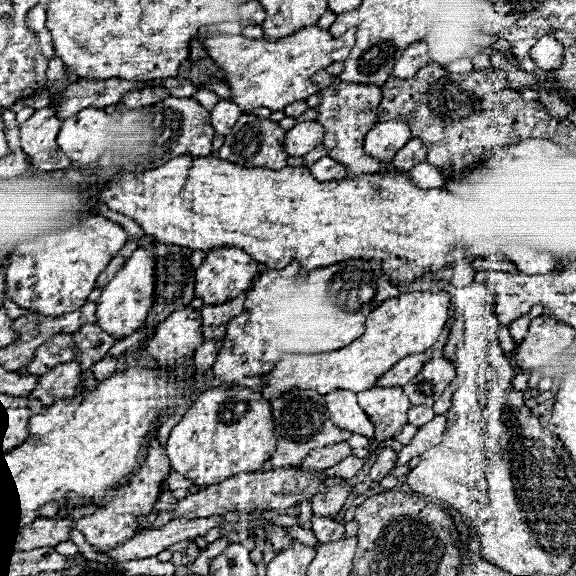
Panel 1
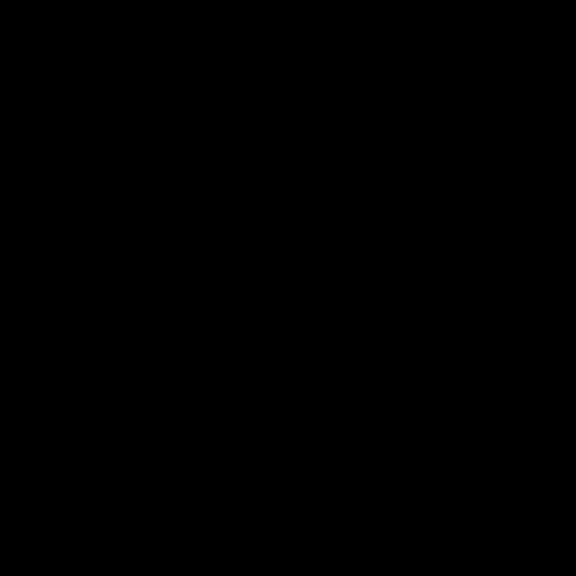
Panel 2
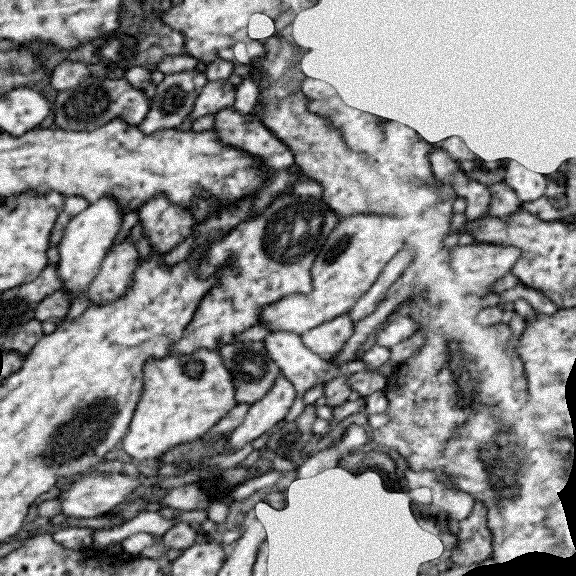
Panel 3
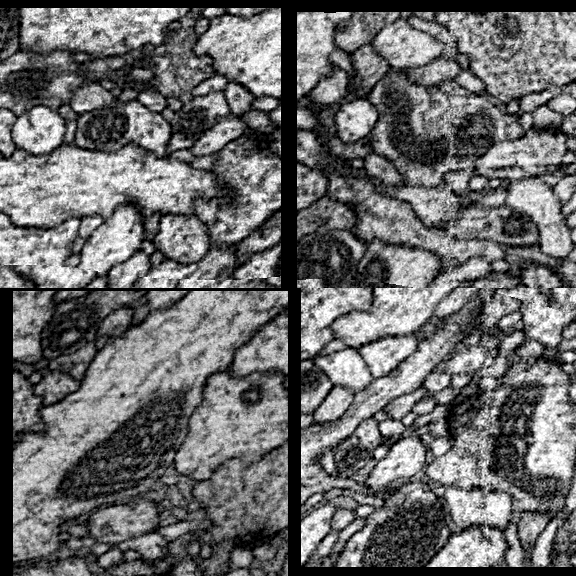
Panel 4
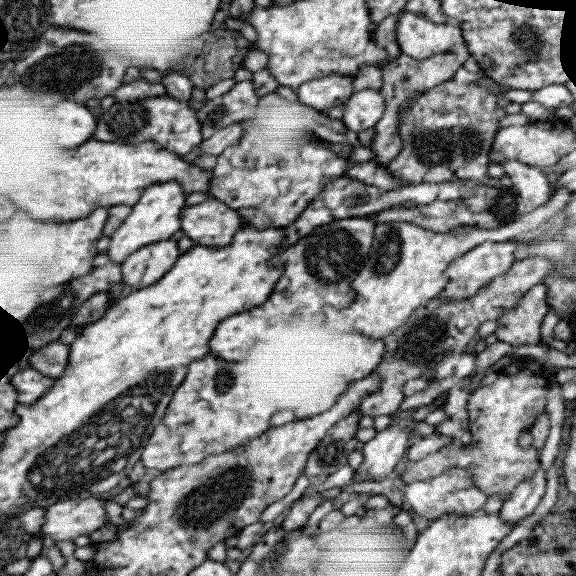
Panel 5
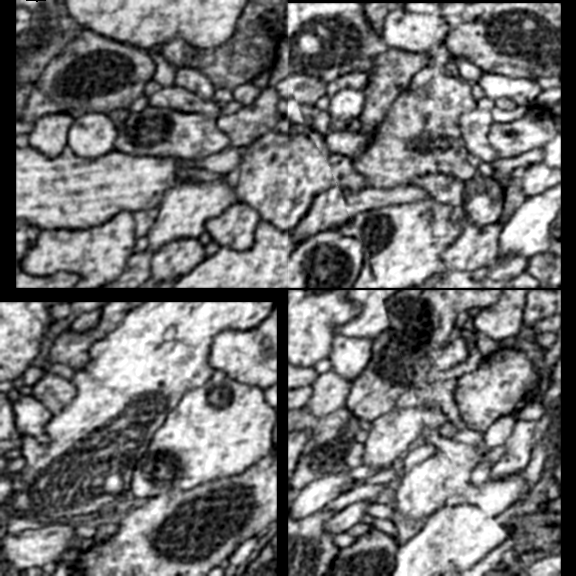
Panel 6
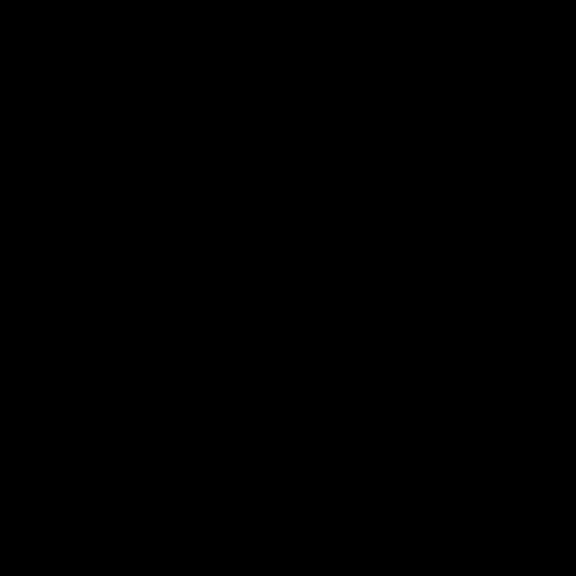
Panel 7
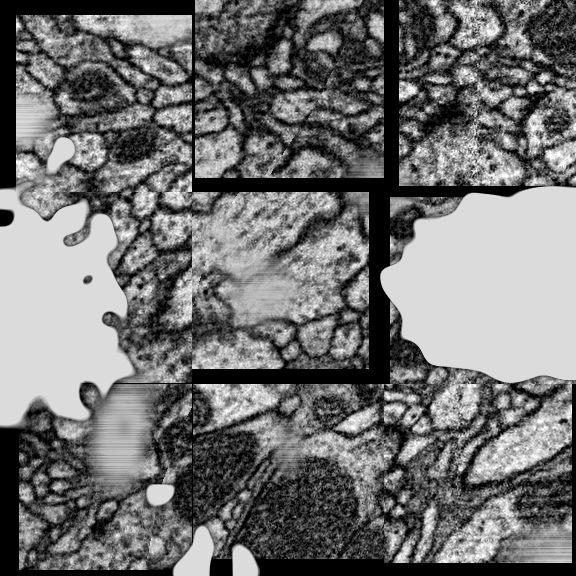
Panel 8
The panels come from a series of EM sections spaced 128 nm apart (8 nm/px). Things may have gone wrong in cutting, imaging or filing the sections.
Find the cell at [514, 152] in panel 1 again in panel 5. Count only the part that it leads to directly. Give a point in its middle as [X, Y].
[538, 145]

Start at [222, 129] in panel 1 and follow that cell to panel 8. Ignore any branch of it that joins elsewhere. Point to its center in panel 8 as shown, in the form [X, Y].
[148, 61]

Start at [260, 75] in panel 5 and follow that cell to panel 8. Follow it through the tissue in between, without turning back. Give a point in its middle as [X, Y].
[278, 60]

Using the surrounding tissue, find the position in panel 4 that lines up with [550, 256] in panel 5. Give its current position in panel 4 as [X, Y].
[542, 265]

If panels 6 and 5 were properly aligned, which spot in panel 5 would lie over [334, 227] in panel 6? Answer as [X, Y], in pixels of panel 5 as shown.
[344, 214]

